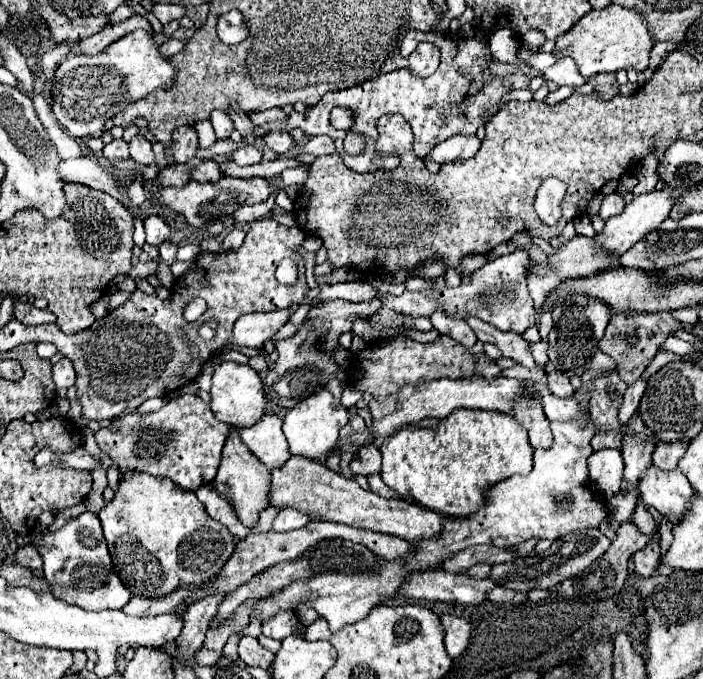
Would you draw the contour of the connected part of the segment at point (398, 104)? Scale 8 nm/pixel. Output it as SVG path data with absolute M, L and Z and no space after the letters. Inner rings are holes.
M408 31L408 35L402 39L400 45L400 53L404 57L408 57L418 43L422 41L430 41L434 45L440 47L442 59L440 59L440 67L436 73L432 73L430 77L416 77L412 75L408 69L398 69L392 73L384 73L378 75L376 79L368 79L368 83L360 83L360 87L348 87L344 91L336 91L336 93L326 93L314 107L310 107L306 113L296 113L292 111L288 115L286 121L278 121L278 123L266 123L256 127L254 135L256 137L264 137L266 133L274 131L274 129L302 129L308 137L314 135L328 135L332 137L336 151L342 155L344 163L348 169L356 171L356 173L368 173L368 171L376 171L376 169L396 169L400 165L400 157L384 157L380 159L378 155L374 155L374 141L378 139L378 131L376 131L376 121L382 115L388 113L400 113L412 127L414 131L414 153L418 157L426 157L438 143L446 141L452 135L472 135L476 133L476 129L480 125L484 125L482 117L484 113L494 115L498 113L498 101L502 99L504 93L512 91L512 89L526 89L530 79L524 77L522 69L516 67L516 73L512 75L504 75L500 79L496 79L490 71L490 61L492 61L492 53L488 49L486 43L478 41L478 39L468 39L464 41L458 35L452 33L422 33L422 31ZM460 69L466 69L468 73L462 75ZM342 105L354 111L356 115L356 133L362 133L366 137L366 149L358 155L358 157L350 157L344 147L344 141L348 131L336 131L330 125L330 109Z

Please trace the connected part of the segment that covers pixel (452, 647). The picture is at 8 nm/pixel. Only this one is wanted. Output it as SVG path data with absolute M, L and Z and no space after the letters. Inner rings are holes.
M442 615L442 627L444 627L444 643L448 655L454 659L458 657L470 641L470 623L462 617L454 615Z

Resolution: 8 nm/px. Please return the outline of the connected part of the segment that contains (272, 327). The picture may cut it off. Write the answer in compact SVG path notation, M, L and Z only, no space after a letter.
M280 309L276 313L260 313L260 315L242 315L236 319L232 335L228 341L240 347L264 347L264 341L274 337L278 329L288 321L290 309Z

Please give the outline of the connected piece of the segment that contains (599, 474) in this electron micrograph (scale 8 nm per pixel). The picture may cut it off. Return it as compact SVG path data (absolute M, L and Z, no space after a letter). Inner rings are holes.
M600 449L594 451L588 457L588 469L590 469L590 483L592 489L604 497L610 499L614 493L622 487L622 473L624 473L624 461L620 449Z

